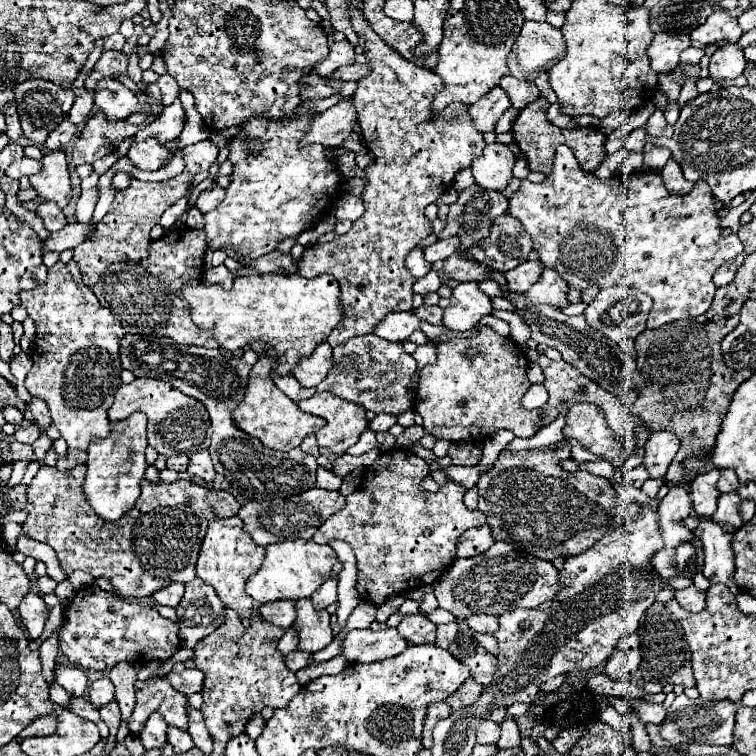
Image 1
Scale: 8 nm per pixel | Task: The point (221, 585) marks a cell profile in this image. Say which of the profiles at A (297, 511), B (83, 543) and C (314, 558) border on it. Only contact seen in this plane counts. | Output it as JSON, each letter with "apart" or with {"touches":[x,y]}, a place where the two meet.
{"A":{"touches":[248,534]},"B":{"touches":[204,537]},"C":{"touches":[250,577]}}

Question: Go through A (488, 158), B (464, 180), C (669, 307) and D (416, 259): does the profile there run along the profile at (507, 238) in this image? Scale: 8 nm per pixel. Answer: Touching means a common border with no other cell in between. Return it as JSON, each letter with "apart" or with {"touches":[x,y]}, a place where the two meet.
{"A":"apart","B":"apart","C":{"touches":[522,227]},"D":"apart"}

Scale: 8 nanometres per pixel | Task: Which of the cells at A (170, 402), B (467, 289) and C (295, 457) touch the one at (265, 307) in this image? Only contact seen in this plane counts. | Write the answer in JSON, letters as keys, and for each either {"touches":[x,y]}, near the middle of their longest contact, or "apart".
{"A":"apart","B":"apart","C":{"touches":[225,350]}}

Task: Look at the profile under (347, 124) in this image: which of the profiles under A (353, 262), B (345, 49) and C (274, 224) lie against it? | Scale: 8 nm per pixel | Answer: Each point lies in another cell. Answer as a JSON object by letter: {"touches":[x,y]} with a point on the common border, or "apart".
{"A":{"touches":[357,109]},"B":"apart","C":{"touches":[313,143]}}

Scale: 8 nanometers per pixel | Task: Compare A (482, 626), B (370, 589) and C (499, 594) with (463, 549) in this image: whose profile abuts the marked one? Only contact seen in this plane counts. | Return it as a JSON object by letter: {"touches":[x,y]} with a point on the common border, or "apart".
{"A":"apart","B":{"touches":[462,533]},"C":{"touches":[477,554]}}

